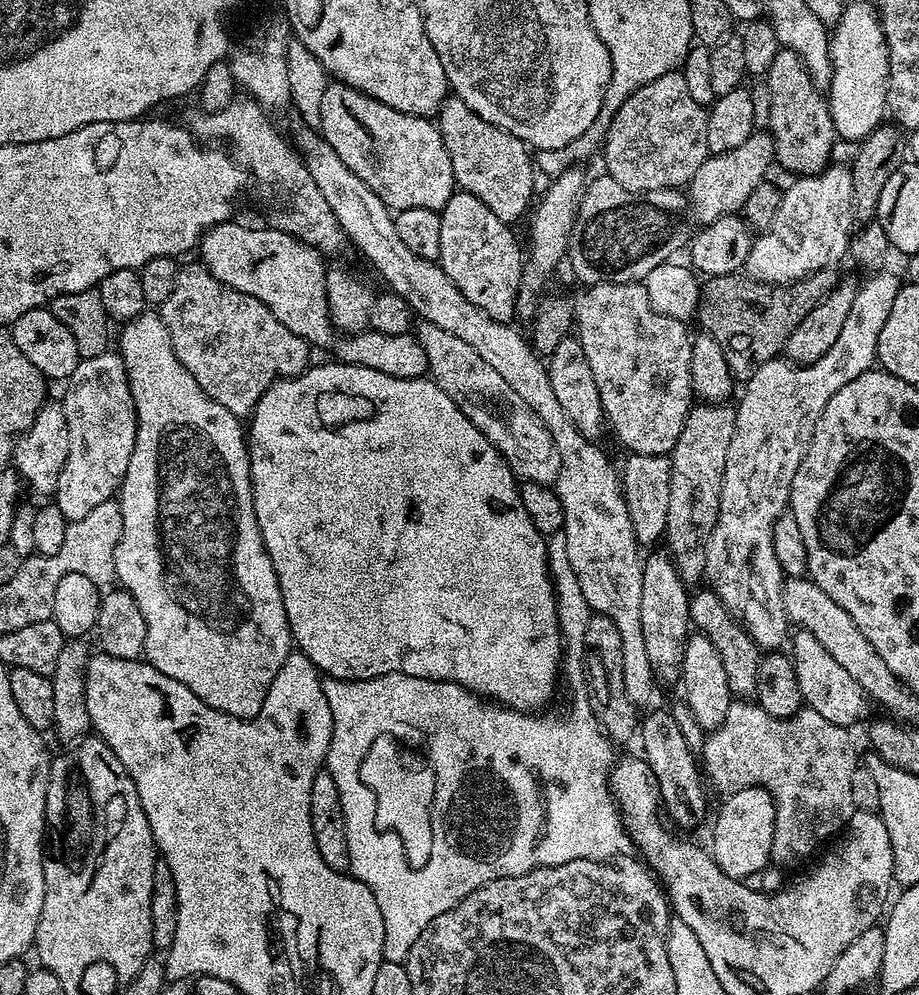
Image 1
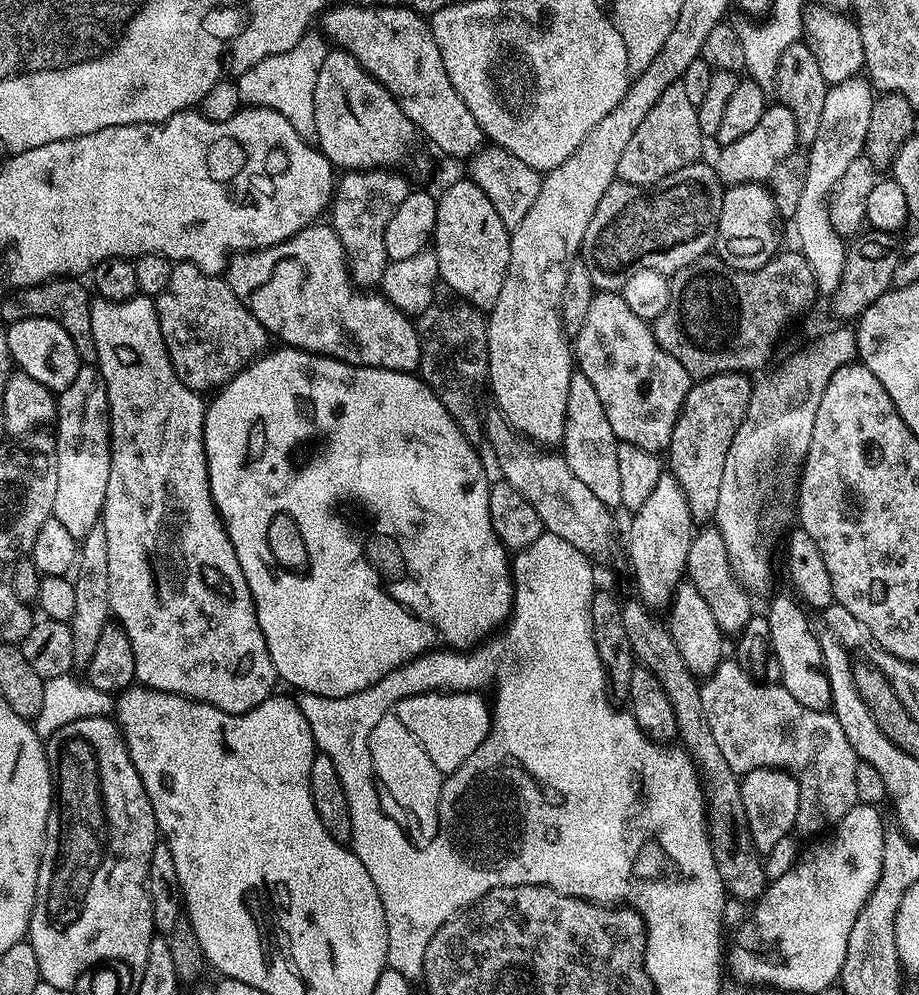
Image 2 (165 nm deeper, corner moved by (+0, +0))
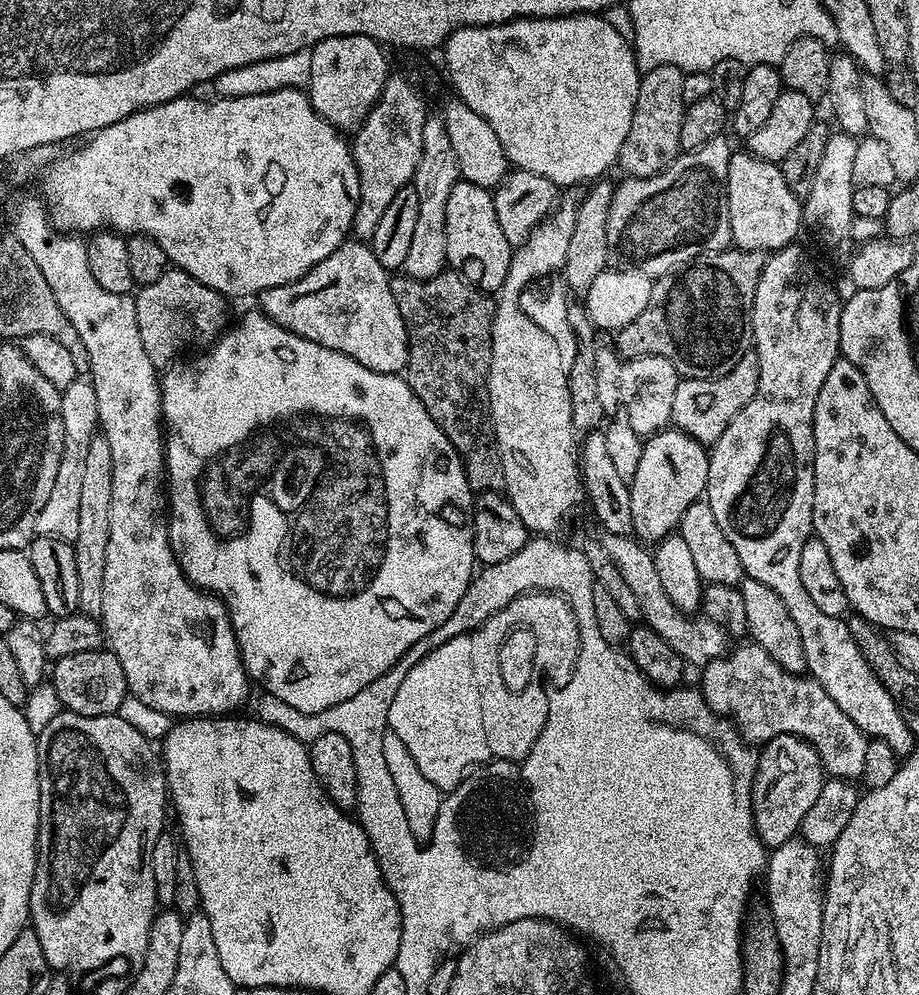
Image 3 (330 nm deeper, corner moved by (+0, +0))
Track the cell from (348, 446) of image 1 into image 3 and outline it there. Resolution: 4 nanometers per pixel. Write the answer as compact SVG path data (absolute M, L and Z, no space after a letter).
M259 310L246 313L235 324L236 321L203 354L196 354L188 358L193 358L193 360L185 359L183 362L171 365L163 373L160 382L160 411L162 424L166 429L164 459L166 461L166 499L170 509L168 537L172 543L176 560L185 576L188 577L188 581L196 585L197 588L203 588L205 592L211 592L213 596L220 597L227 603L228 616L232 619L232 629L240 647L240 656L244 660L244 669L247 670L249 677L255 683L257 680L264 692L274 694L274 698L282 698L282 702L294 706L294 710L314 714L326 710L330 706L338 706L338 702L346 702L346 698L354 698L354 694L358 694L358 690L370 686L370 682L374 682L374 678L386 674L386 670L390 670L390 666L394 666L394 662L398 662L398 658L402 658L402 654L406 654L406 650L410 650L410 646L414 646L414 642L418 642L418 638L426 638L426 634L430 634L438 626L442 626L442 622L446 622L446 618L450 618L450 614L454 614L454 606L458 606L458 598L462 598L462 594L466 594L468 583L471 582L474 569L478 564L474 554L474 530L472 529L474 493L464 473L464 461L454 450L450 438L438 426L438 422L434 422L434 418L430 418L426 406L422 406L422 402L418 402L414 390L408 385L408 381L403 375L387 376L381 372L366 370L366 366L354 362L354 358L330 350L326 346L318 346L318 342L310 342L306 338L278 326L269 316L265 316Z

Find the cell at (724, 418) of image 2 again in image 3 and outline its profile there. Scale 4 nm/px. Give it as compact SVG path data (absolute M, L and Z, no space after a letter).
M749 350L730 374L722 374L718 378L681 378L674 390L672 424L702 445L716 444L718 438L722 438L722 430L730 426L730 418L735 418L738 410L754 398L758 390L759 369L758 354Z

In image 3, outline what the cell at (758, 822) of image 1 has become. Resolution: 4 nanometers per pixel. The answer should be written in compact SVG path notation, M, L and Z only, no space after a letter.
M782 734L765 740L756 757L756 773L752 783L752 817L756 833L769 849L782 846L782 842L793 839L799 833L802 818L806 818L806 810L814 806L819 792L826 779L826 773L814 746L810 746L801 736Z

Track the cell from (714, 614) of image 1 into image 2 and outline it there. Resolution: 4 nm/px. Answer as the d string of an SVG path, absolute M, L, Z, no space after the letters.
M704 526L693 535L690 542L690 554L686 554L687 583L698 589L698 594L710 606L714 613L714 622L725 634L739 634L750 622L754 614L753 597L738 582L734 570L730 566L730 554L726 552L726 541L715 526Z

